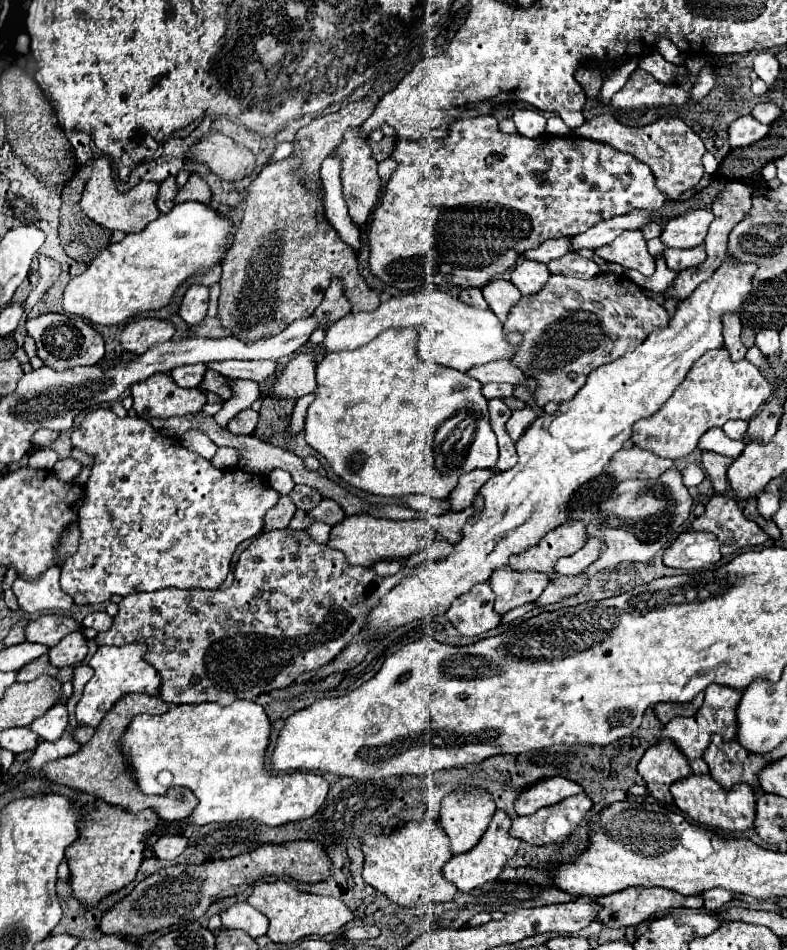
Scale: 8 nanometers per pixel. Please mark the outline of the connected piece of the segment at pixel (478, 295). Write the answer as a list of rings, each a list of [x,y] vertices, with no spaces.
[[[464,288],[458,296],[462,302],[466,302],[468,306],[474,306],[474,308],[482,308],[482,310],[488,310],[488,304],[482,296],[482,292],[478,288]]]

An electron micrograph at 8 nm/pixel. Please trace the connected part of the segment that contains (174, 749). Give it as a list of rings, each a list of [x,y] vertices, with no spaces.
[[[236,700],[228,706],[214,702],[178,704],[162,716],[138,714],[132,718],[120,748],[126,754],[132,774],[144,794],[164,794],[170,786],[184,786],[200,800],[190,824],[256,820],[266,826],[280,826],[310,818],[328,794],[322,774],[290,772],[270,774],[264,768],[264,754],[270,742],[272,724],[256,702]]]

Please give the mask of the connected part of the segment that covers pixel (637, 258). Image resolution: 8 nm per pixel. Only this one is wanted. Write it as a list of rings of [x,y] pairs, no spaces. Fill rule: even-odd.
[[[626,230],[608,246],[594,250],[606,262],[620,264],[630,270],[638,270],[644,276],[654,274],[654,258],[646,250],[646,240],[640,230]]]

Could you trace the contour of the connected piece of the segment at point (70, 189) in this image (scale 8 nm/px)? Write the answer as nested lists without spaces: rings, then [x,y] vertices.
[[[84,166],[62,190],[62,208],[60,208],[60,244],[64,248],[64,252],[78,260],[78,262],[84,262],[84,264],[90,264],[98,252],[102,252],[108,244],[110,244],[110,230],[98,226],[96,222],[90,222],[90,218],[80,210],[78,202],[80,202],[80,196],[82,196],[82,190],[84,190],[84,184],[90,176],[90,166]]]

